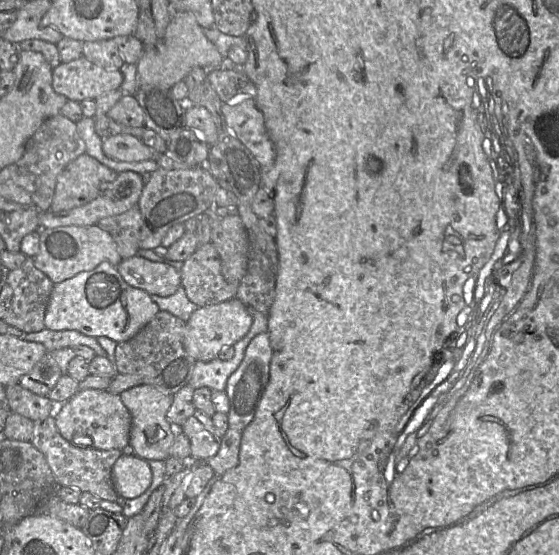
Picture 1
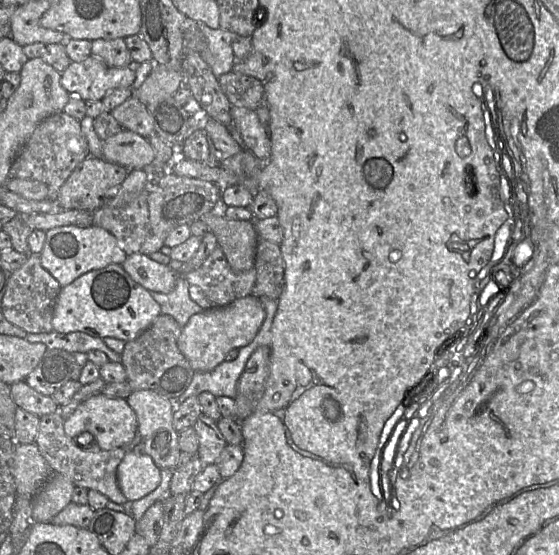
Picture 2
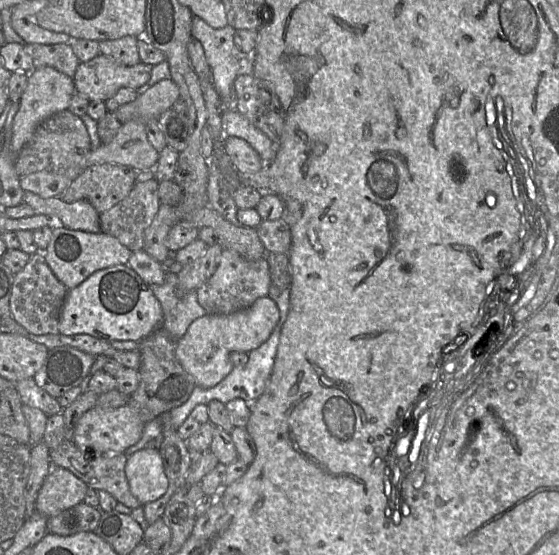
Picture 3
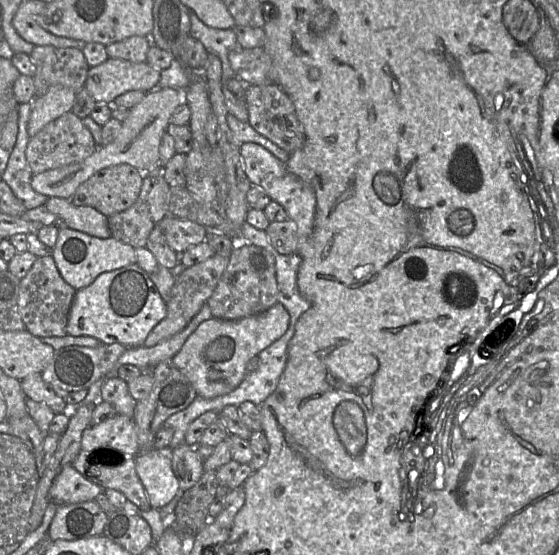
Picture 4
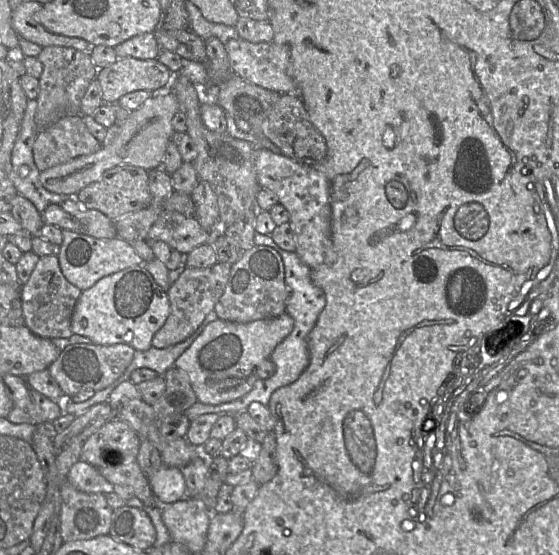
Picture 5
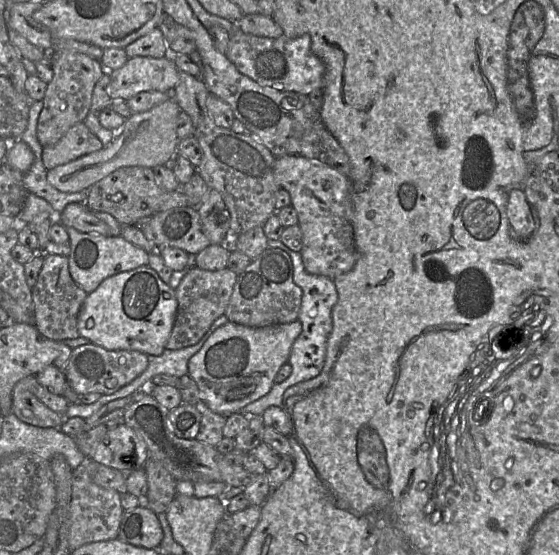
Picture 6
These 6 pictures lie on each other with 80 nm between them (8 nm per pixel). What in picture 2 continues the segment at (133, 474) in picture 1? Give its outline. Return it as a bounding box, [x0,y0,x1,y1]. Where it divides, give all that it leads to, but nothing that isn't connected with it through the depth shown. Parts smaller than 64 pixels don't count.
[117,451,161,501]

